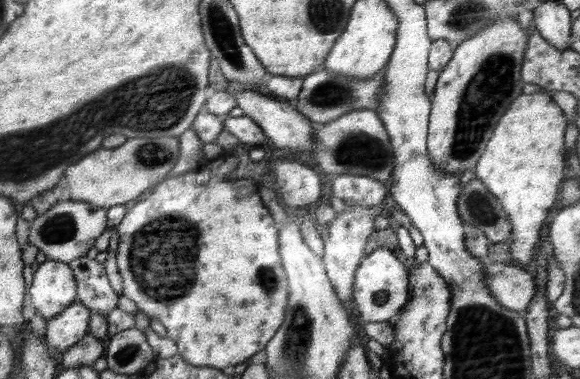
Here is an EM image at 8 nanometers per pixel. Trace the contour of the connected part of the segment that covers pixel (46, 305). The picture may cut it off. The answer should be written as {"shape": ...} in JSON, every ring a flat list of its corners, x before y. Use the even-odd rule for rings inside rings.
{"shape":[[46,260,35,272,30,295,36,311,50,323,78,301,79,287,74,268,63,261]]}

